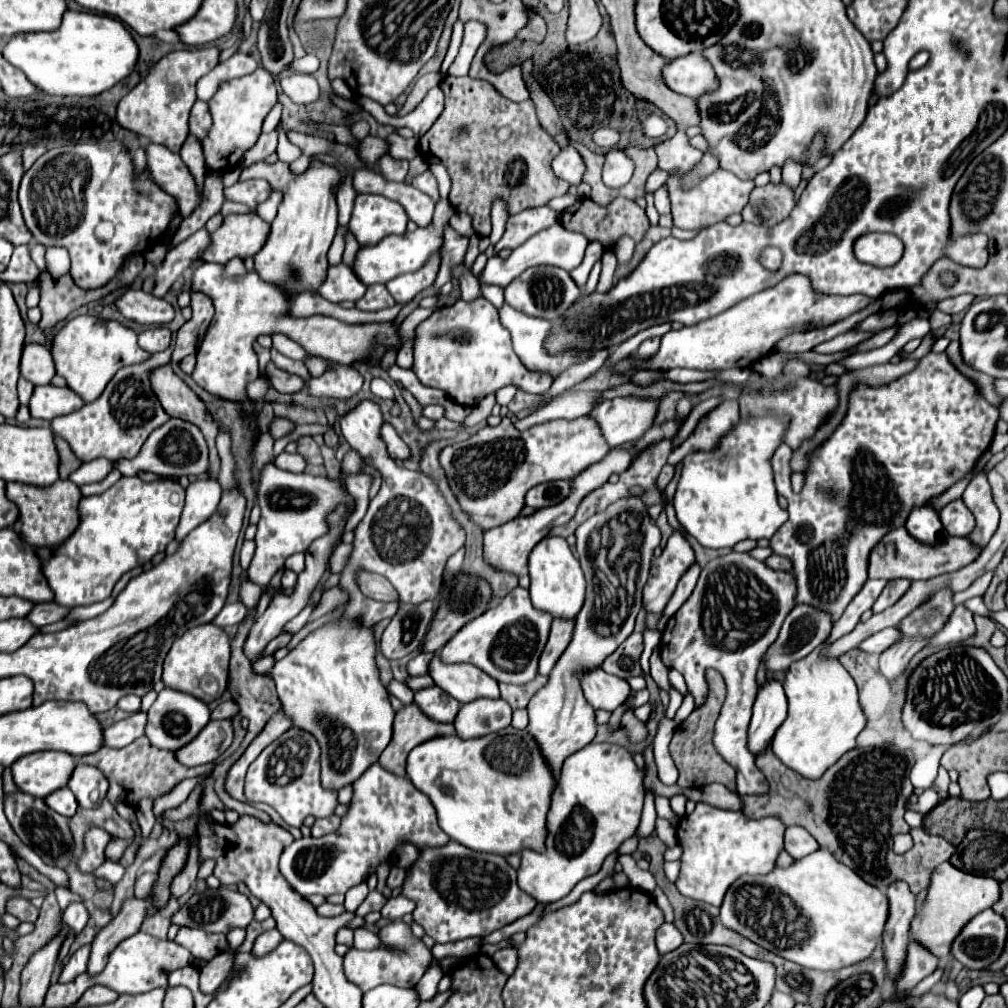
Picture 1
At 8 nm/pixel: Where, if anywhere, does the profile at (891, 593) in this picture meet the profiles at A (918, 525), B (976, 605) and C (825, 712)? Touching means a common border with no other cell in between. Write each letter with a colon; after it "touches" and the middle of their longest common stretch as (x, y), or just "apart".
A: apart
B: apart
C: touches (879, 595)

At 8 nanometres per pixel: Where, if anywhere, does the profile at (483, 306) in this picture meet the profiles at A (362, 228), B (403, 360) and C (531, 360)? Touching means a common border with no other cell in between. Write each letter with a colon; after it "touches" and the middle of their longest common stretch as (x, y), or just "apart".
A: apart
B: touches (412, 355)
C: touches (515, 351)

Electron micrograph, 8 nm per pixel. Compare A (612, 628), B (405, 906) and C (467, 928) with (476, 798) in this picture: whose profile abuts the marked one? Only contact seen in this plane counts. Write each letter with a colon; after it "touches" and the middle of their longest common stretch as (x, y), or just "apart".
A: touches (542, 755)
B: apart
C: touches (477, 851)

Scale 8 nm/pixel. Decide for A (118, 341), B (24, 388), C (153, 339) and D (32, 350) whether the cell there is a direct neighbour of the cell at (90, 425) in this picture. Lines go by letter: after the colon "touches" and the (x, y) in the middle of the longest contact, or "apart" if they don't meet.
A: touches (113, 376)
B: apart
C: touches (161, 351)
D: apart

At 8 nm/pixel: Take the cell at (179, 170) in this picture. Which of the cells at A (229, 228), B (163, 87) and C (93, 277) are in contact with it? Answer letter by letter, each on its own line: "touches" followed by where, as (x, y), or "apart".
A: apart
B: touches (162, 146)
C: touches (162, 189)

